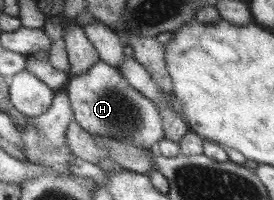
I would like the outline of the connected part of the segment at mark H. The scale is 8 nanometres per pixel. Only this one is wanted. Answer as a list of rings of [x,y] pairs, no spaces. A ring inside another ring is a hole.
[[[103,61],[93,64],[89,70],[81,75],[70,76],[69,82],[65,86],[65,92],[74,114],[73,120],[90,135],[111,137],[111,139],[117,139],[129,145],[154,149],[156,142],[163,139],[161,116],[159,116],[156,105],[136,92],[124,79],[115,67],[111,67]]]

